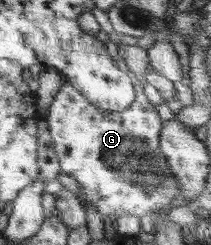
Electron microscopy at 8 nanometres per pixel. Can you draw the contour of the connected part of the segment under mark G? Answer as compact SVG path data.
M134 79L133 86L136 90L135 100L129 108L115 112L97 107L75 86L65 82L55 94L49 112L44 117L49 124L49 131L55 145L53 148L59 159L61 172L77 180L83 194L80 199L83 208L87 210L88 206L92 206L97 209L101 213L103 222L117 221L125 214L139 218L145 214L153 217L157 211L168 212L171 200L180 198L179 184L160 149L160 133L164 122L159 118L155 105L145 98L141 81Z

